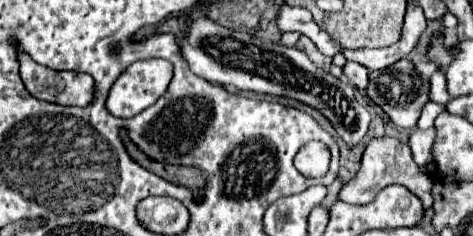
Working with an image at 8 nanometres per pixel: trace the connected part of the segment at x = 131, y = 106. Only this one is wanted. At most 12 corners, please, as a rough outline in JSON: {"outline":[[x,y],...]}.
{"outline":[[168,60],[134,62],[112,84],[106,110],[132,118],[172,80]]}

